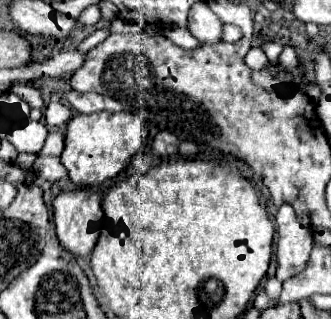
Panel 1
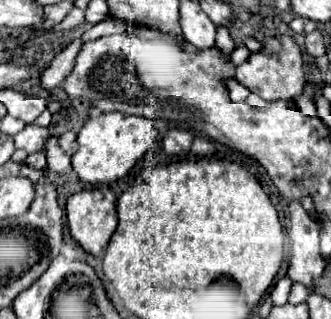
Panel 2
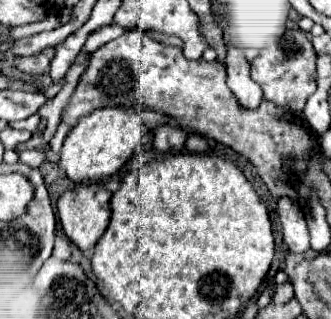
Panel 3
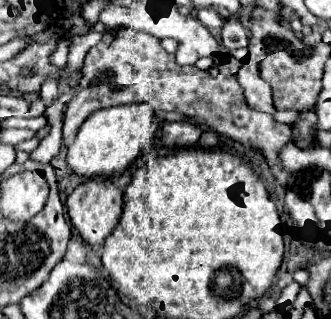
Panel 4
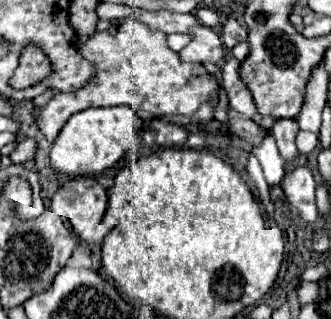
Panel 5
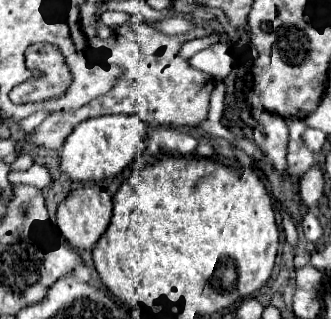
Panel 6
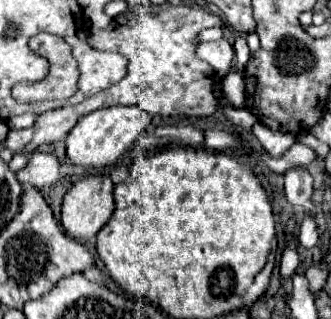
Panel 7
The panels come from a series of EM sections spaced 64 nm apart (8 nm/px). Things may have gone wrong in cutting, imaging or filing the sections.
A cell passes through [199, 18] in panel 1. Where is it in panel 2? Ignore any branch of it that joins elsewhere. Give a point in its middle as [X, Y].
[198, 28]

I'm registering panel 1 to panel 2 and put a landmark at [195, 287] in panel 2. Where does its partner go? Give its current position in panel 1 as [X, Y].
[185, 286]

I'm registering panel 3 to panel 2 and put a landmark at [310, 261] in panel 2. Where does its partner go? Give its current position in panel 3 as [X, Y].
[300, 260]

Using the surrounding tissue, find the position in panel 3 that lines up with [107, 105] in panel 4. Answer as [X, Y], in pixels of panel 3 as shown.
[98, 107]

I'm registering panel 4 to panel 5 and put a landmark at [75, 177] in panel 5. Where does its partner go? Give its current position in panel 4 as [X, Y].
[92, 176]

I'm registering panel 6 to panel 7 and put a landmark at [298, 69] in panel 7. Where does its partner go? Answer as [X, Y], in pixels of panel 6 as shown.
[300, 61]

